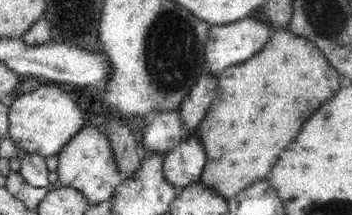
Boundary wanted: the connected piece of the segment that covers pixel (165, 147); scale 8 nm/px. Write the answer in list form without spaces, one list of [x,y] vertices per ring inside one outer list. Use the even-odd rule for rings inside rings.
[[[180,109],[156,112],[149,116],[143,129],[142,147],[150,153],[168,153],[186,138]]]

